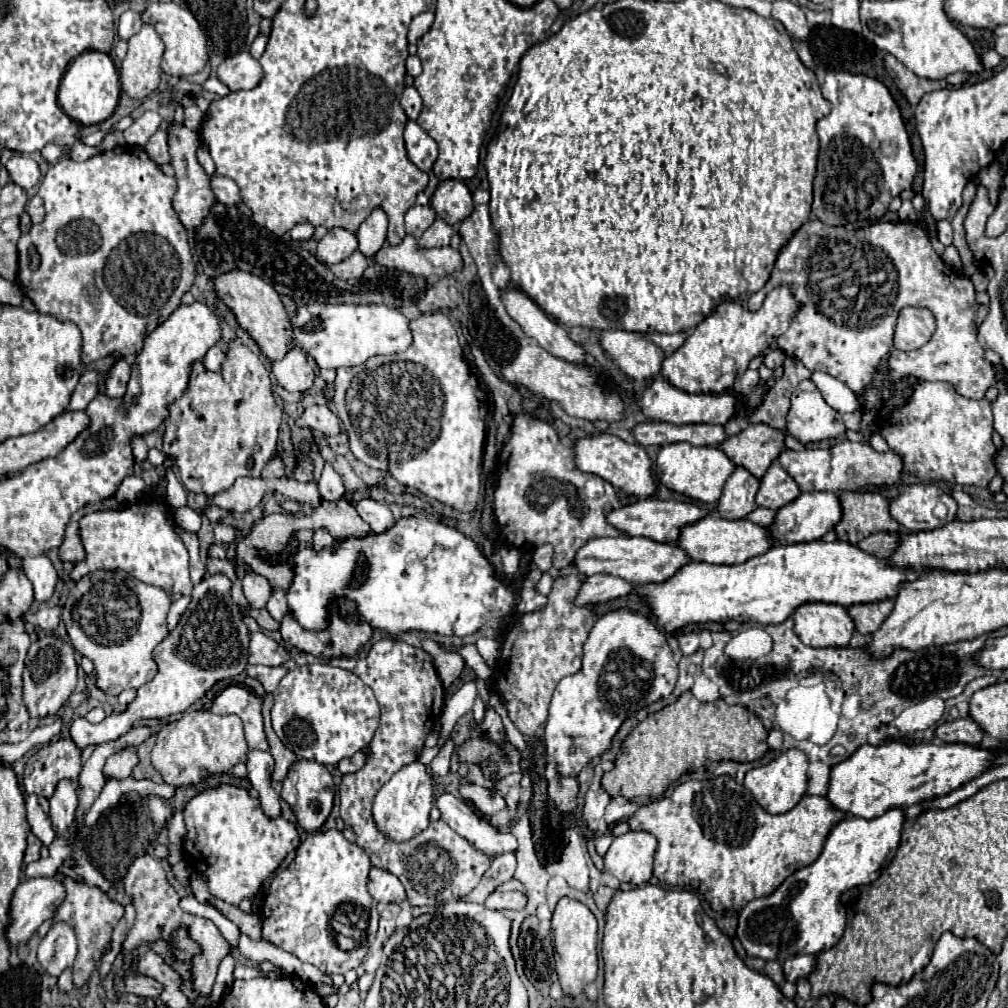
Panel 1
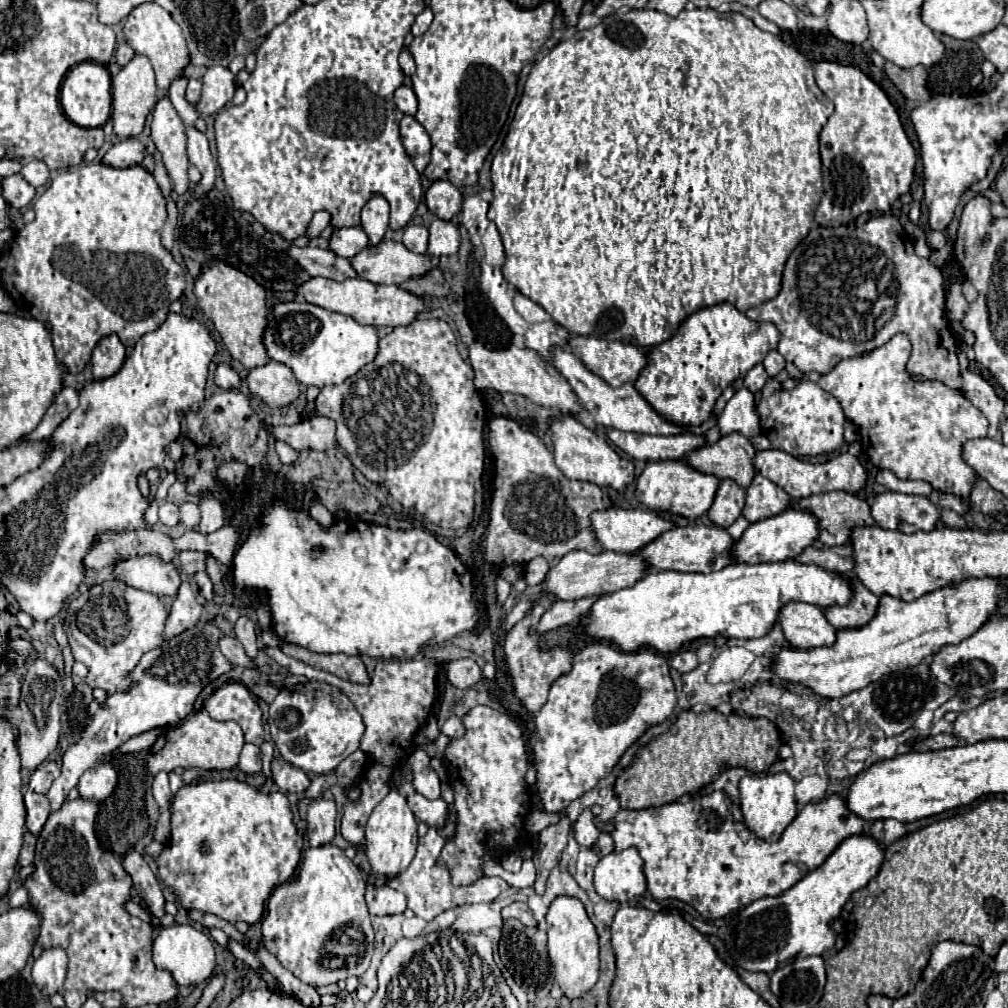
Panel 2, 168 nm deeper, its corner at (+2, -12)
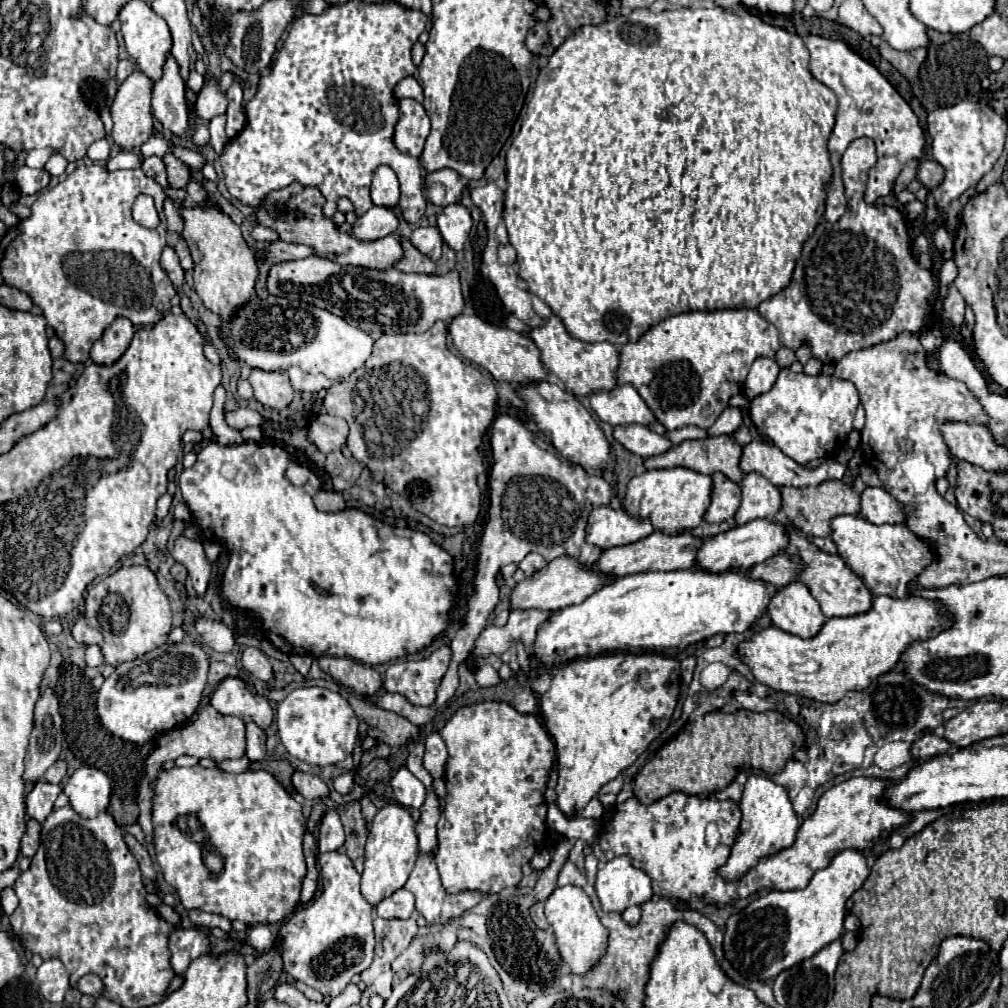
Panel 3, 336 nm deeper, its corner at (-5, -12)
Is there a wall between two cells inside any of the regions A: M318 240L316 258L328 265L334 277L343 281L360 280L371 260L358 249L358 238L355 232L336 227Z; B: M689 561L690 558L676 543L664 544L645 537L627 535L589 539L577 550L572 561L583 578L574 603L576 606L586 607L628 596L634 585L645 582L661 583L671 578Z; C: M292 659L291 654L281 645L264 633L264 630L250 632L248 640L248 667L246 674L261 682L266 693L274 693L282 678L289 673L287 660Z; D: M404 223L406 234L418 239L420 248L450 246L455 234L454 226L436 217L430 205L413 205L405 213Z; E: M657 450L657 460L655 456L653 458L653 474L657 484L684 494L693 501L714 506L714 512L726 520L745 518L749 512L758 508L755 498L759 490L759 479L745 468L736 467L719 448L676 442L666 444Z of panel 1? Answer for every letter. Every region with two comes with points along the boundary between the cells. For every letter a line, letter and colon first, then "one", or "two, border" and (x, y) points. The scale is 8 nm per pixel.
A: two, border (358, 249), (344, 259), (328, 265)
B: two, border (583, 578), (594, 573), (606, 573), (622, 577), (634, 584)
C: two, border (248, 665), (267, 665), (286, 665)
D: two, border (435, 216), (432, 223), (417, 238)
E: two, border (736, 467), (726, 478), (714, 506)

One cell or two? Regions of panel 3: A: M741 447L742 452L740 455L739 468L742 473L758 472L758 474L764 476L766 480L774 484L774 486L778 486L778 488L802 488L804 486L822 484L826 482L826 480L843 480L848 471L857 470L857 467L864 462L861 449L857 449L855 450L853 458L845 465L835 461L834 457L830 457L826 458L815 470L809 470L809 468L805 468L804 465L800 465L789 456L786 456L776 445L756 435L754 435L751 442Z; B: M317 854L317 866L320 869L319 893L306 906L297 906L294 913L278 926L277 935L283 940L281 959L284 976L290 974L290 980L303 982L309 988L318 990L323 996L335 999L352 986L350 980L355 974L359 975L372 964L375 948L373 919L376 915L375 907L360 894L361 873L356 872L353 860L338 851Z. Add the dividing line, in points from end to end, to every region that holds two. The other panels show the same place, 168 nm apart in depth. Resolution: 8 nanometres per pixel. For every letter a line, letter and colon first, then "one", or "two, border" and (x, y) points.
A: one
B: one

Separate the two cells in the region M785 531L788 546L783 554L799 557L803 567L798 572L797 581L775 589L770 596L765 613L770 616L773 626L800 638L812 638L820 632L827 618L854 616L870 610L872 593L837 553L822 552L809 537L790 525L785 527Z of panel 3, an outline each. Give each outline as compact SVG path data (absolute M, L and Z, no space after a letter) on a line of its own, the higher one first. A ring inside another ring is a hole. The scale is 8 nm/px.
M790 525L785 527L785 531L788 536L788 546L784 548L783 554L800 558L803 567L798 572L797 581L804 583L811 595L820 603L820 609L826 619L854 616L870 610L873 602L872 593L866 588L863 580L848 568L848 565L837 553L822 552L809 537L799 533L797 528Z
M800 581L775 589L765 613L773 626L800 638L816 636L826 622L820 603Z

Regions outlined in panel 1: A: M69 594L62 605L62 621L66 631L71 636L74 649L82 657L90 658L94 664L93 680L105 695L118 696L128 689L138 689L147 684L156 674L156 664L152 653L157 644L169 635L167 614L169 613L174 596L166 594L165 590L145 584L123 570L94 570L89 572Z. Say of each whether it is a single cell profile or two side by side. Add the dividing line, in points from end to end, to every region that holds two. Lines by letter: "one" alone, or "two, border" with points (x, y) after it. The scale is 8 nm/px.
A: one

